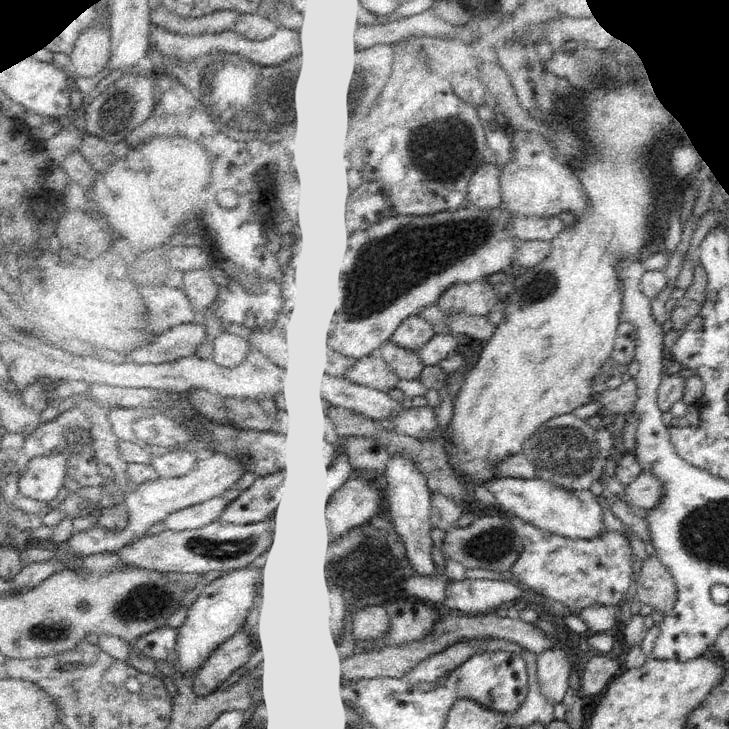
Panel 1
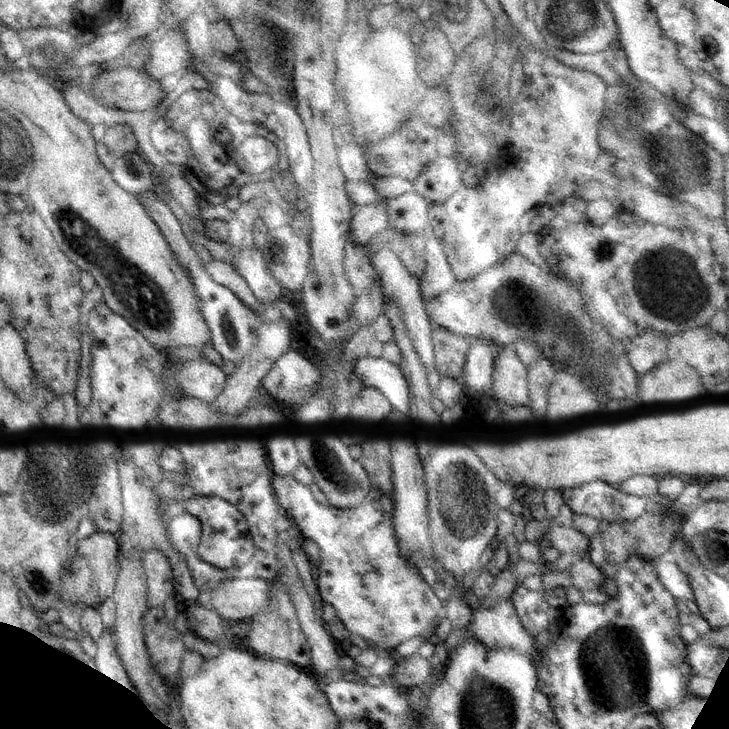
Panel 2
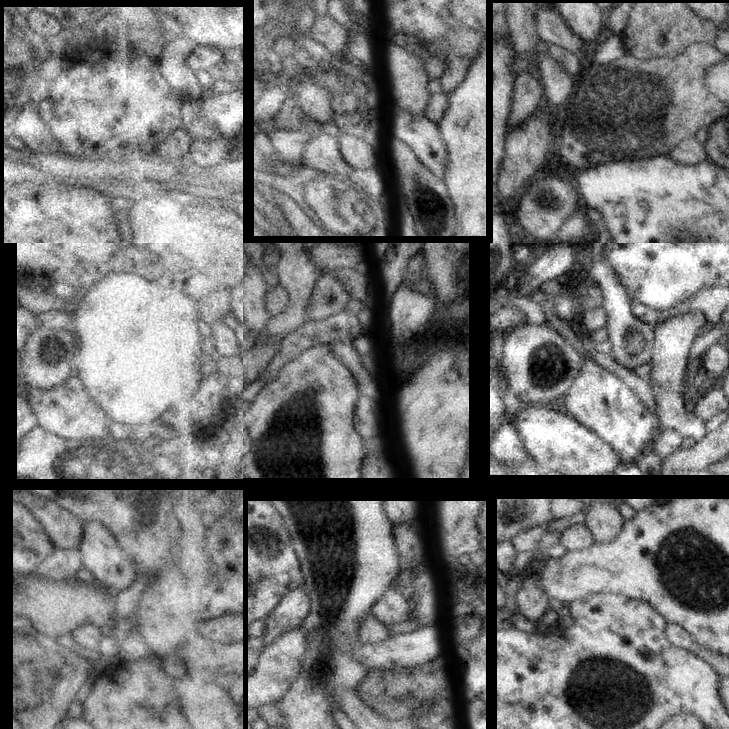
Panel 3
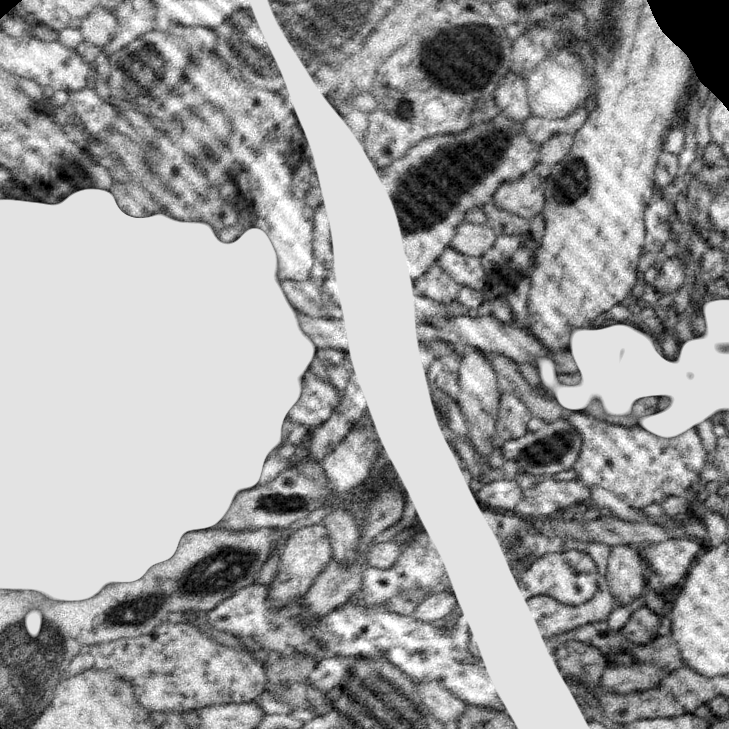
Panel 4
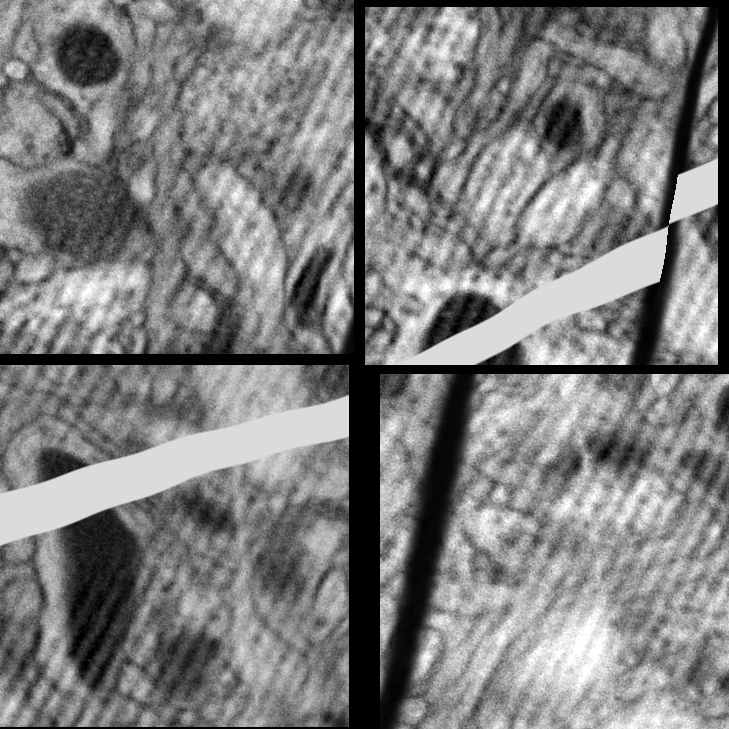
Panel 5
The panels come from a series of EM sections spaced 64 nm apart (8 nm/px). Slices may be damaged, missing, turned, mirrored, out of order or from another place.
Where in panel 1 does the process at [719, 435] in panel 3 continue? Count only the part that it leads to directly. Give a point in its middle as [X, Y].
[654, 584]

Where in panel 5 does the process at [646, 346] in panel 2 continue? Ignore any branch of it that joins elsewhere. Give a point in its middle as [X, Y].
[133, 683]

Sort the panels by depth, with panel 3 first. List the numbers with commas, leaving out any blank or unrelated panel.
3, 5, 1, 4, 2

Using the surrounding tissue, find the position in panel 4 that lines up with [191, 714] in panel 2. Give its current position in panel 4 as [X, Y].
[708, 671]

